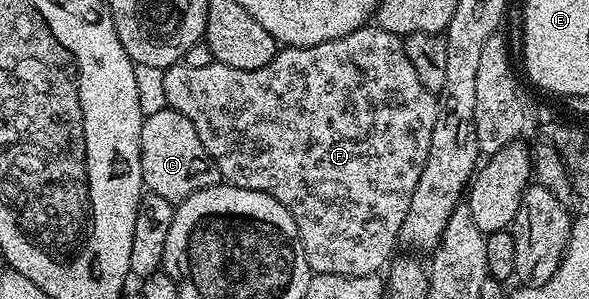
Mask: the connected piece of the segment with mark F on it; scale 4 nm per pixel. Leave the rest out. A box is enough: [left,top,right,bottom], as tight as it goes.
[164,25,437,277]

